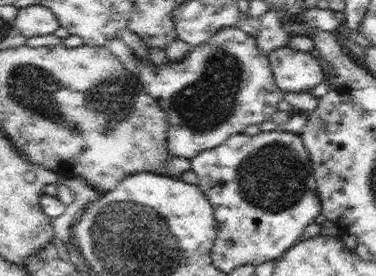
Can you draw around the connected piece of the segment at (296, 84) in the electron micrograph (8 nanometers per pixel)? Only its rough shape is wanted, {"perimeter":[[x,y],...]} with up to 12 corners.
{"perimeter":[[286,45],[269,54],[285,93],[312,91],[324,78],[309,52]]}

